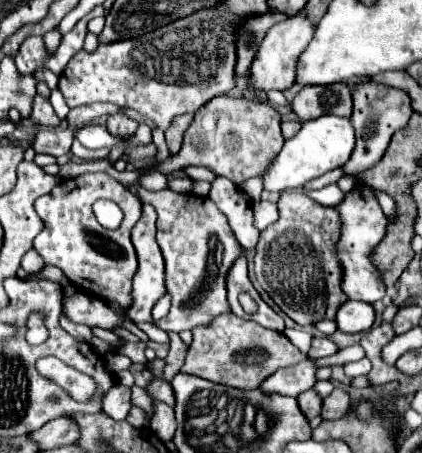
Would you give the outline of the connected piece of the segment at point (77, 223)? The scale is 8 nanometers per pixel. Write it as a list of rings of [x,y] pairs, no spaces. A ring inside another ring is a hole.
[[[86,173],[70,181],[58,183],[48,195],[42,195],[34,203],[34,209],[44,221],[42,233],[34,239],[34,249],[44,257],[44,263],[62,269],[70,283],[82,287],[82,293],[84,283],[90,283],[98,287],[94,289],[94,293],[88,293],[90,297],[94,295],[104,303],[118,303],[122,311],[128,311],[132,303],[132,277],[138,269],[130,231],[140,219],[140,199],[106,173]],[[96,199],[112,199],[118,203],[118,207],[124,211],[124,221],[120,229],[108,231],[96,221],[92,213],[92,203]]]

